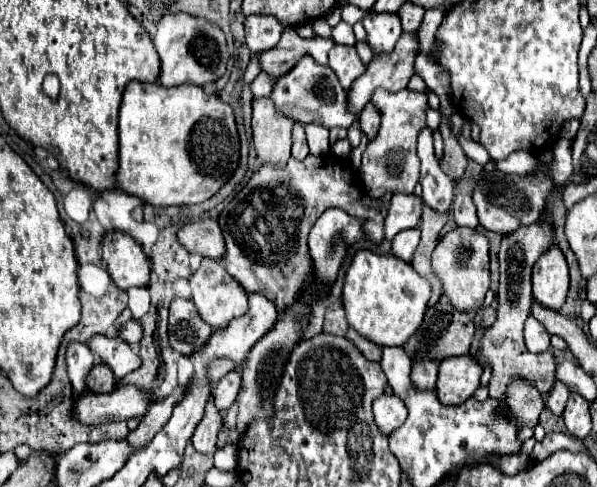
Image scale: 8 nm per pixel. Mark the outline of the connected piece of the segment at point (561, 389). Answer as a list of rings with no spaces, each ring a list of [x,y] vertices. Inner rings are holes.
[[[556,381],[554,387],[552,387],[552,391],[550,391],[548,397],[546,397],[546,407],[548,407],[554,415],[562,415],[564,405],[566,405],[566,401],[568,401],[568,395],[570,395],[568,387],[566,387],[564,383]]]

